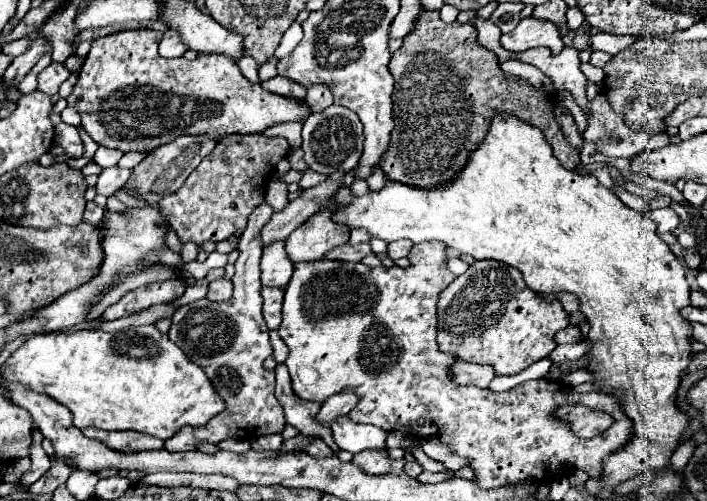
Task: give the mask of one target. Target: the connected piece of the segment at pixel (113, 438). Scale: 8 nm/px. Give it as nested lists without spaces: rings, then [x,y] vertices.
[[[84,428],[86,438],[100,440],[104,446],[116,452],[142,452],[142,450],[162,450],[164,442],[140,432],[102,432],[98,428]]]

